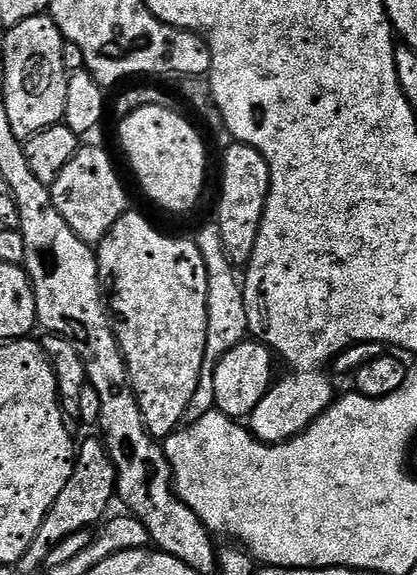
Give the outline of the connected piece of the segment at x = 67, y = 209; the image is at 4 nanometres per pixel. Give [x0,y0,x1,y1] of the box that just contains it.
[50,145,129,244]

